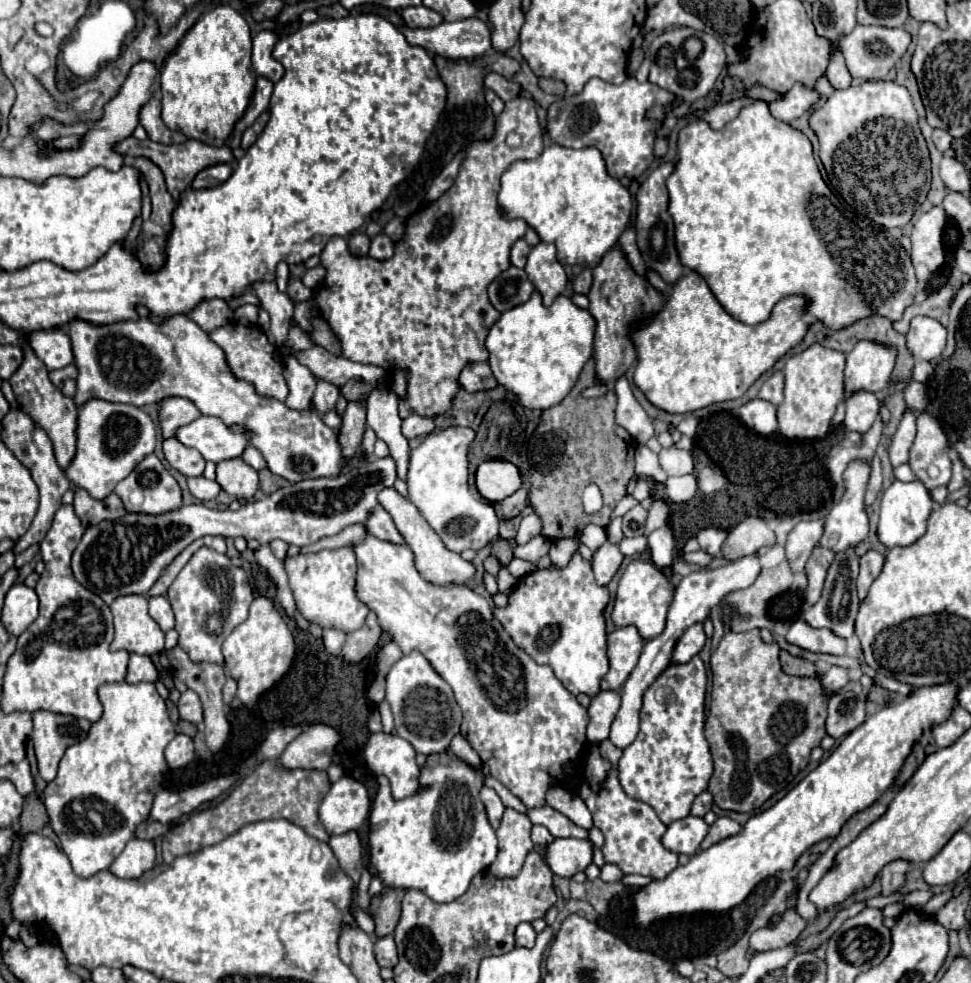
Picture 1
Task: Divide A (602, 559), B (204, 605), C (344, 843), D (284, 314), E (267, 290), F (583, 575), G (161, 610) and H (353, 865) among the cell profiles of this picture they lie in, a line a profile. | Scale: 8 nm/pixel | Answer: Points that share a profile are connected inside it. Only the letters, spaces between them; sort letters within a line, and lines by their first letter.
A
B
C H
D E
F
G

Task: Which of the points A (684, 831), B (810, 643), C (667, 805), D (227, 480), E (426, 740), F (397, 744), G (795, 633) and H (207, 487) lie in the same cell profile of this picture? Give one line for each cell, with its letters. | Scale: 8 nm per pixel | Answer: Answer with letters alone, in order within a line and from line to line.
A
B G
C
D
E
F
H

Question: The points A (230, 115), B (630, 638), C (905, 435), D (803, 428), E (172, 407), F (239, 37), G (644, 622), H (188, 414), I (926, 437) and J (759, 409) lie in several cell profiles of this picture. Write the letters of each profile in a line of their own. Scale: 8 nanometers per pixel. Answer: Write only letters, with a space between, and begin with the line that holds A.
A F
B
C
D
E H
G
I
J

